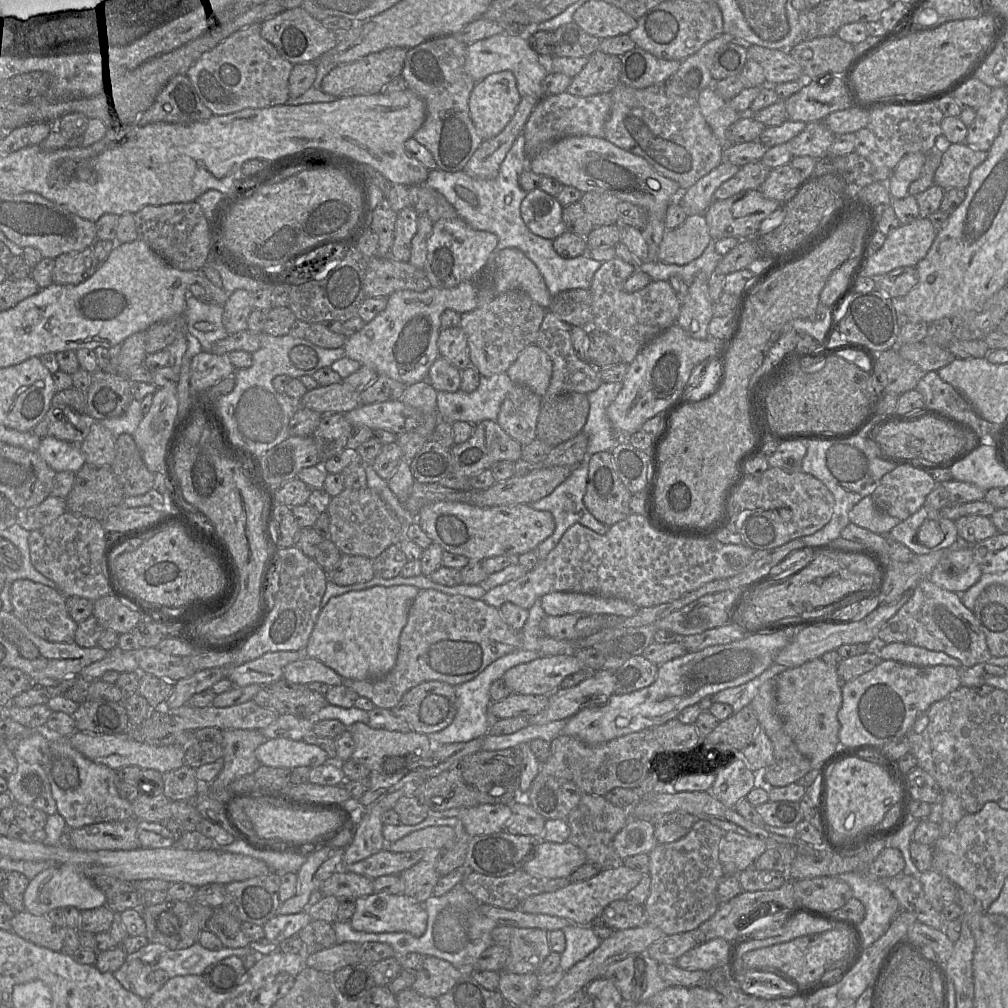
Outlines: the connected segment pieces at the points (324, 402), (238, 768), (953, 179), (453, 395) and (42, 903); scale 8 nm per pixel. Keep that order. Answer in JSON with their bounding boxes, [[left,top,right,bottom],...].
[[297,381,361,414],[210,730,265,791],[934,142,987,190],[438,372,514,425],[24,864,105,916]]

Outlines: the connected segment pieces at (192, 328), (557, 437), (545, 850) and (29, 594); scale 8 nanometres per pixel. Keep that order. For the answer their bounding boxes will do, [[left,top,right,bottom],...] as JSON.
[[184,291,229,352],[536,392,589,447],[522,840,585,880],[10,579,77,642]]

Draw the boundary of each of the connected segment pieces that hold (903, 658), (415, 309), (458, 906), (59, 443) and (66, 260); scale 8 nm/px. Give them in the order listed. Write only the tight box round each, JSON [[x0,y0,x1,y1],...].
[[878,642,962,668],[345,280,478,386],[332,883,498,968],[36,436,86,473],[52,246,100,285]]

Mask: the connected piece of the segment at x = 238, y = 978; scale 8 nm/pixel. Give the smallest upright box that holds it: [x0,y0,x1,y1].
[201,956,246,993]

